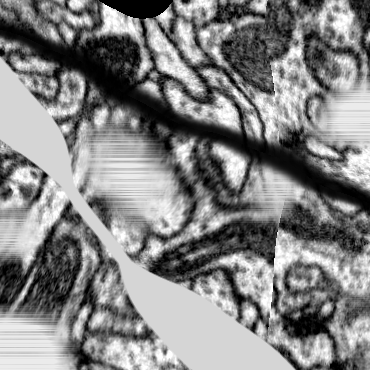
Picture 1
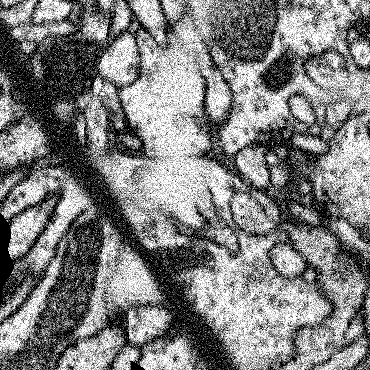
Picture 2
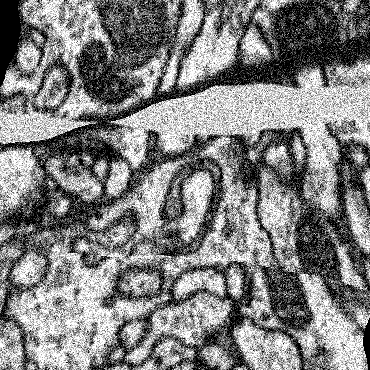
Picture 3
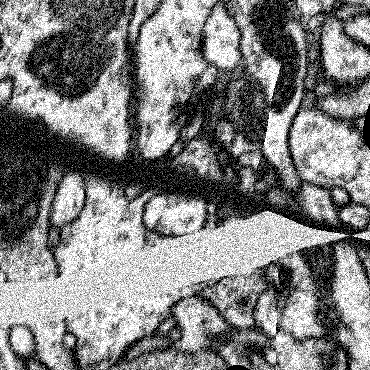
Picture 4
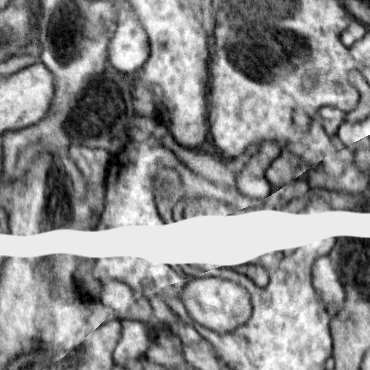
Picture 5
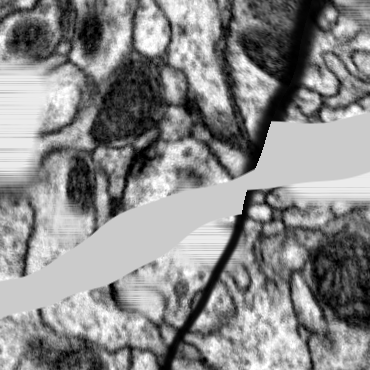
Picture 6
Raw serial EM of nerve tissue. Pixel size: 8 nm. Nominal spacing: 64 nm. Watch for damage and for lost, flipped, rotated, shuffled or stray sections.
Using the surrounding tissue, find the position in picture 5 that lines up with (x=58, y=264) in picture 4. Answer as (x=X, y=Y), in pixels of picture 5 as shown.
(x=331, y=326)

